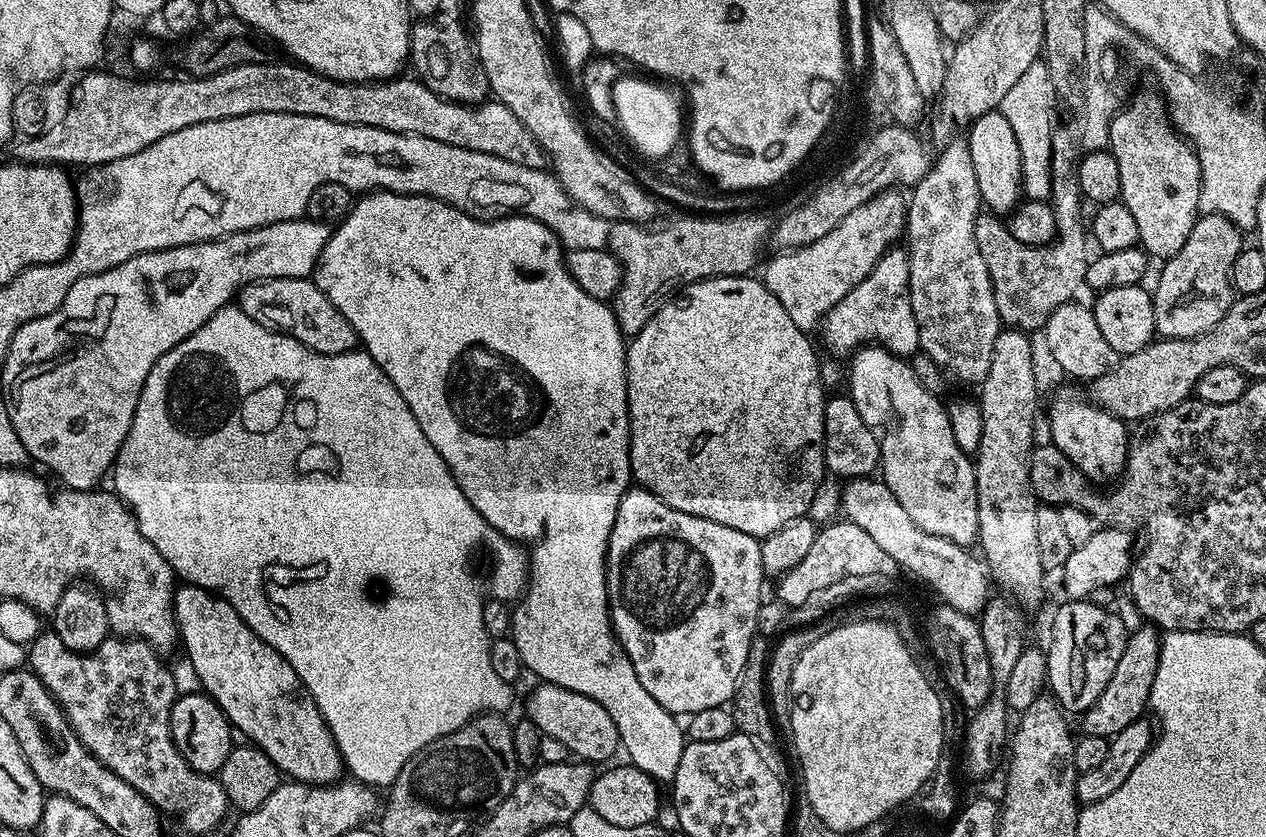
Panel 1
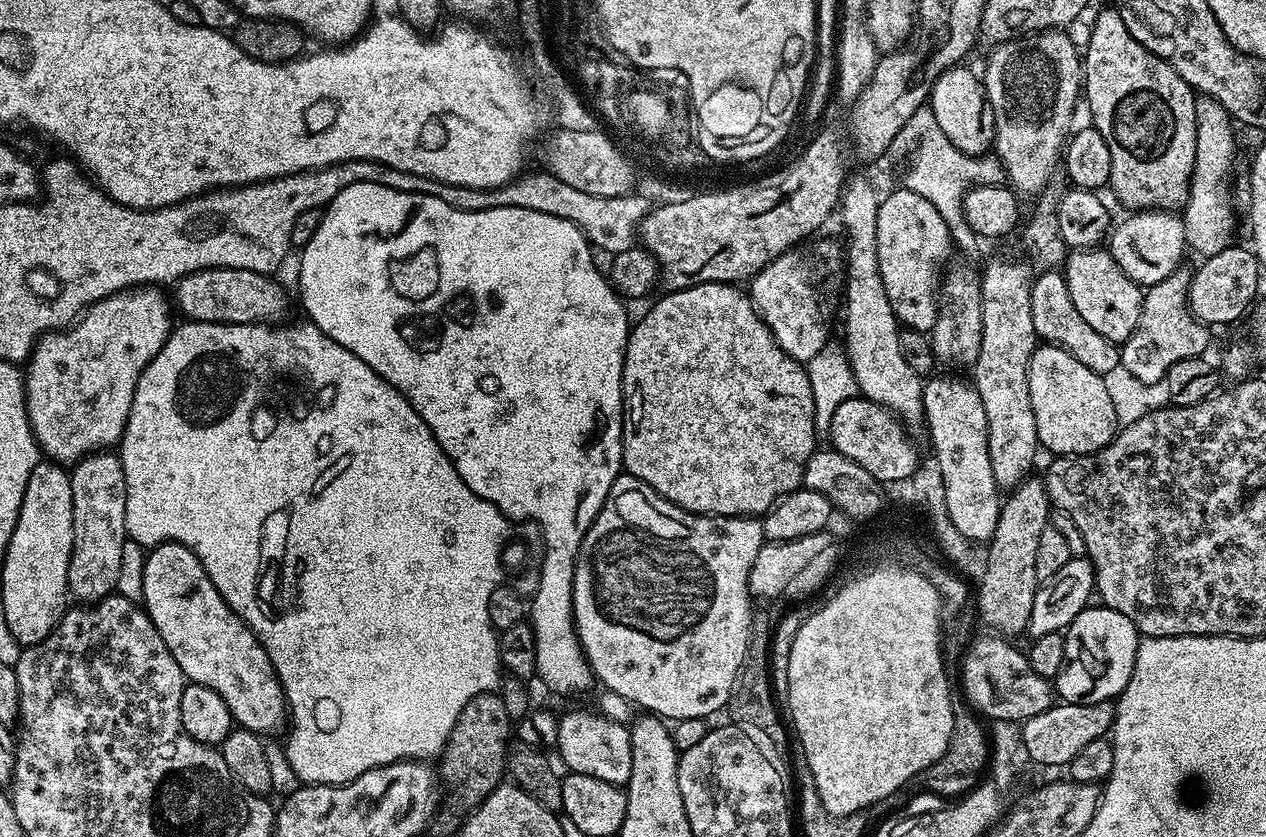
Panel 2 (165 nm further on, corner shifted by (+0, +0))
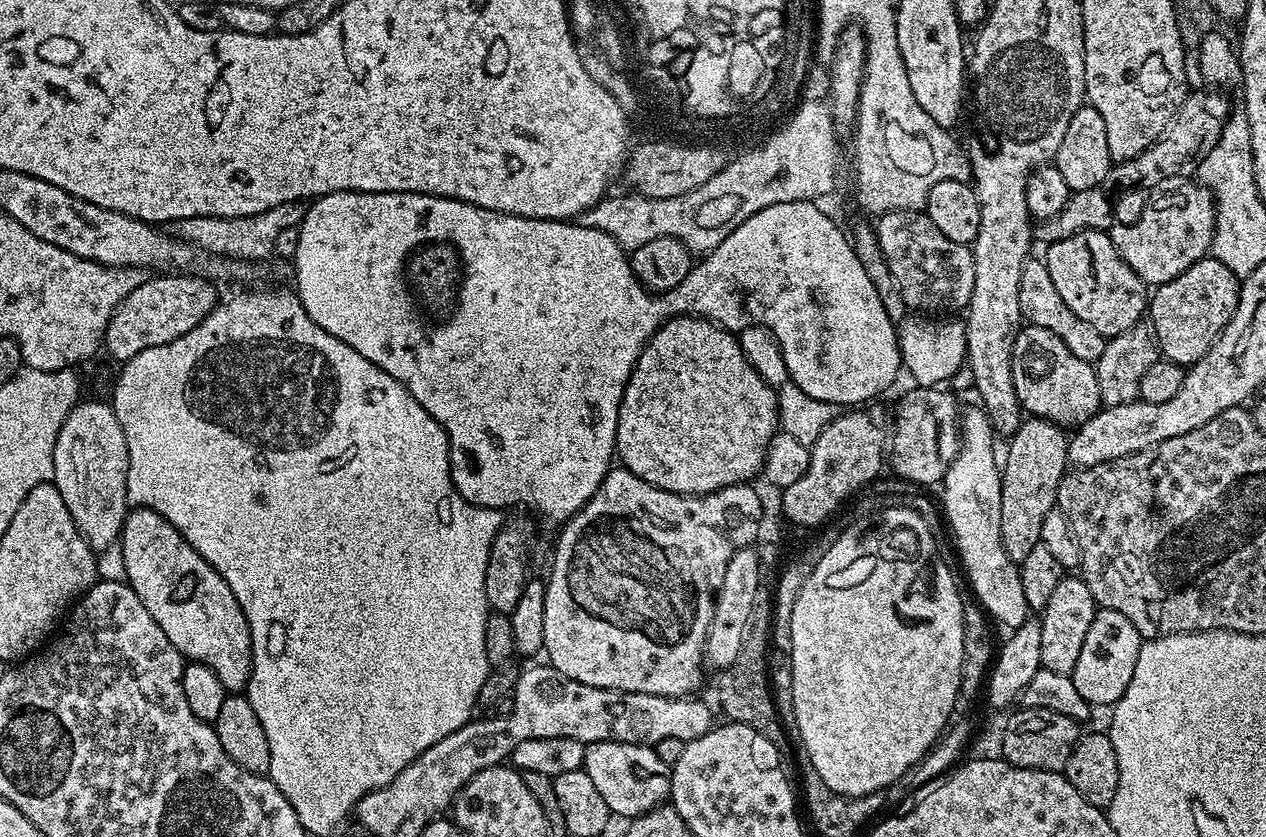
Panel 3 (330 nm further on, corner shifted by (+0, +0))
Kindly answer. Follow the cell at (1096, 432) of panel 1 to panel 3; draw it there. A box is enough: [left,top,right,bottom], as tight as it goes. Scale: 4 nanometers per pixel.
[1012,326,1102,430]

